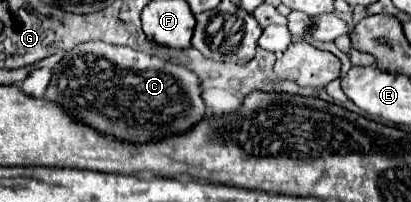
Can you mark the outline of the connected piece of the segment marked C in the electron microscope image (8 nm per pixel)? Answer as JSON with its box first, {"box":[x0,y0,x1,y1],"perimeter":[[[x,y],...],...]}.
{"box":[44,42,208,144],"perimeter":[[[84,42],[66,52],[64,58],[52,68],[52,80],[46,86],[44,98],[60,104],[76,122],[94,128],[102,136],[132,144],[148,144],[184,134],[202,122],[208,110],[200,94],[200,78],[192,70],[164,62],[150,54],[142,54],[128,46],[110,46],[106,42]]]}

